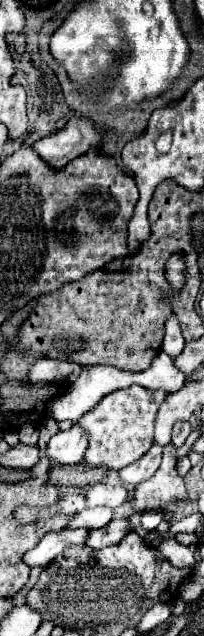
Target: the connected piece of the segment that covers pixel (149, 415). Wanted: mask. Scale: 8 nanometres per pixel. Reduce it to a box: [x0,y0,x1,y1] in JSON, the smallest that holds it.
[77,384,167,470]

